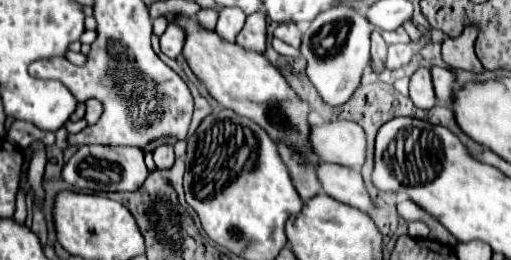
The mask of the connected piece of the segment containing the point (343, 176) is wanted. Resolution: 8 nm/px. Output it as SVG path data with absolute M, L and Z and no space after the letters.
M320 163L316 173L322 183L322 191L326 195L330 195L336 201L346 203L350 207L356 207L364 213L372 213L376 209L376 203L370 197L366 183L364 183L362 175L358 173L358 169Z

